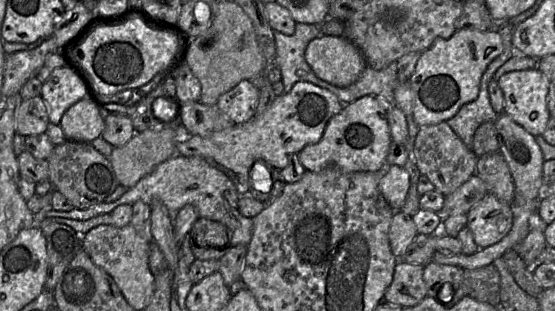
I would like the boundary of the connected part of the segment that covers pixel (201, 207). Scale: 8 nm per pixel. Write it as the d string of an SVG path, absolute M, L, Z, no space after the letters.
M179 155L159 164L151 173L141 178L135 186L129 188L113 203L100 203L84 210L75 208L70 211L49 210L46 212L46 218L61 217L73 220L89 220L102 214L110 214L120 205L132 206L137 201L150 205L152 200L161 201L170 214L176 214L182 207L190 204L196 208L198 218L218 221L226 226L227 233L229 233L229 243L226 244L226 247L248 246L253 232L253 219L244 217L239 212L239 198L240 195L233 182L205 159Z

